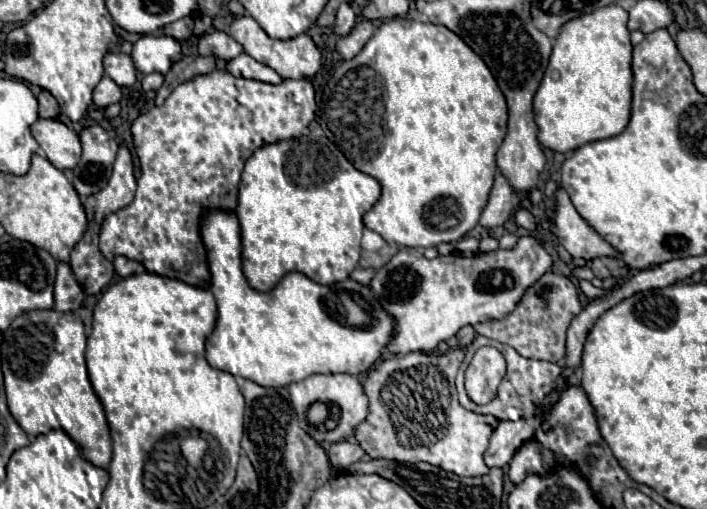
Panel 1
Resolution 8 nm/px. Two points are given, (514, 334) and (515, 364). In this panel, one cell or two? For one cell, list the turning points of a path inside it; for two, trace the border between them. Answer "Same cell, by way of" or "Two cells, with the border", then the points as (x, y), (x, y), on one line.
Two cells, with the border (477, 335), (512, 346), (524, 358), (558, 363)

